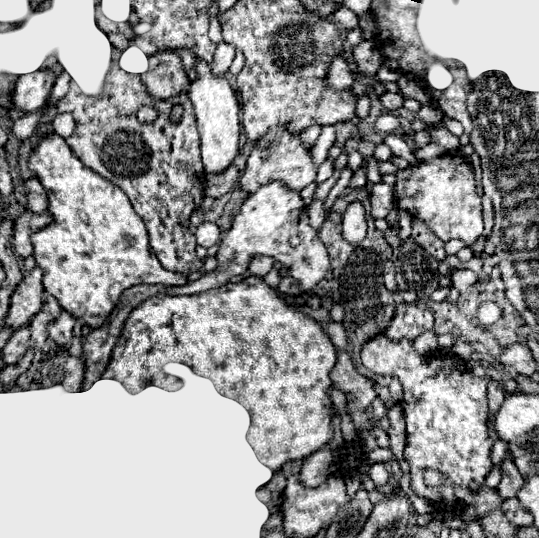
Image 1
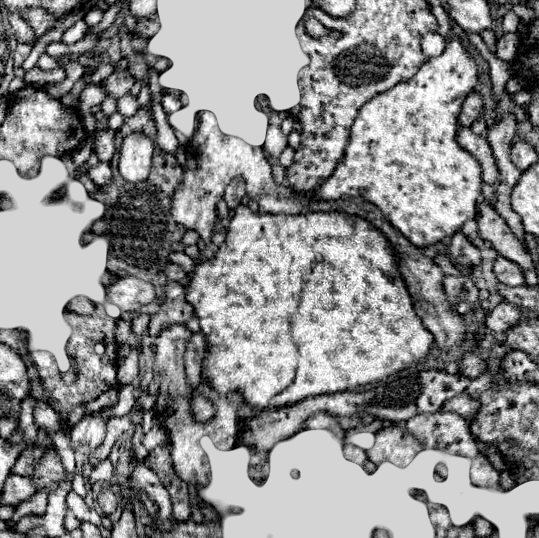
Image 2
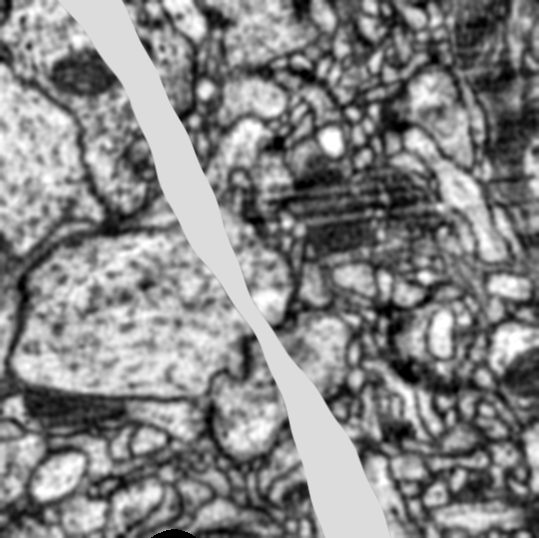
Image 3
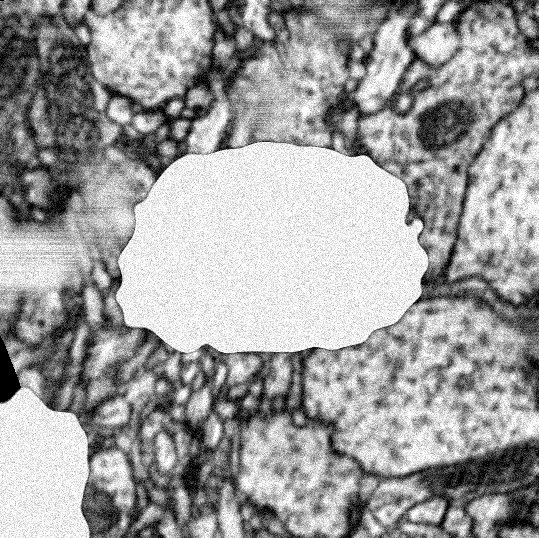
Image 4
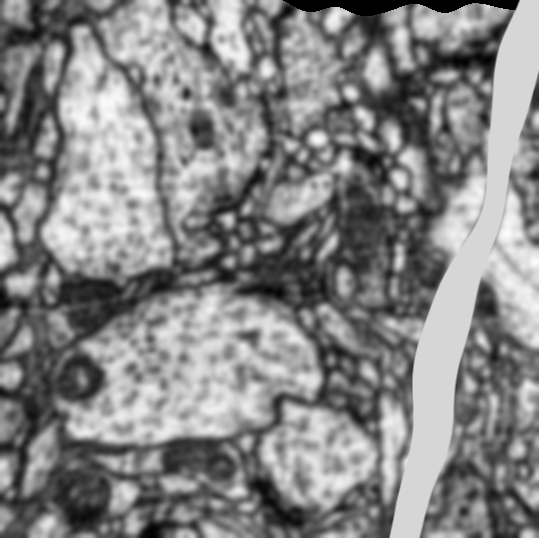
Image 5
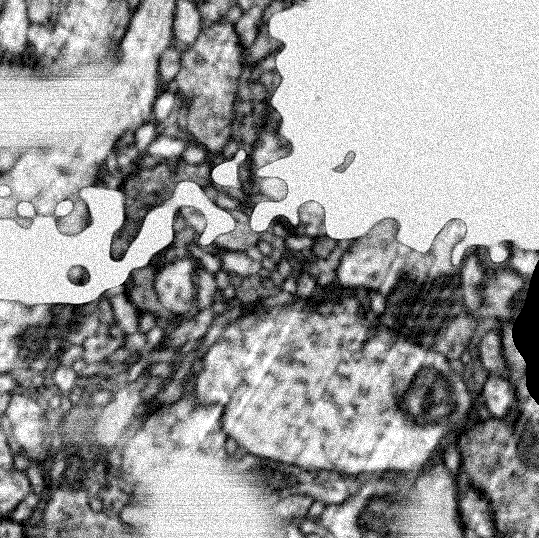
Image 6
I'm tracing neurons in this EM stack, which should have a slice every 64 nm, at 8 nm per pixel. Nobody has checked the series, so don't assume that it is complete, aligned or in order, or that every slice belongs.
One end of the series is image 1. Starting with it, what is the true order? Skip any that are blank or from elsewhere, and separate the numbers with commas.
1, 2, 3, 4, 5, 6

